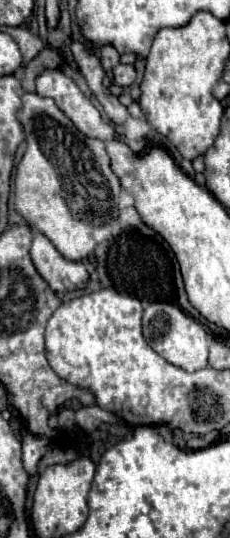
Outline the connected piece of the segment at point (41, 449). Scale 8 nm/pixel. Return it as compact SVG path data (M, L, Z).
M24 431L22 463L24 463L24 471L28 473L28 477L32 477L38 471L38 461L46 453L48 445L52 445L50 439L42 439L42 437L36 437L36 435Z

